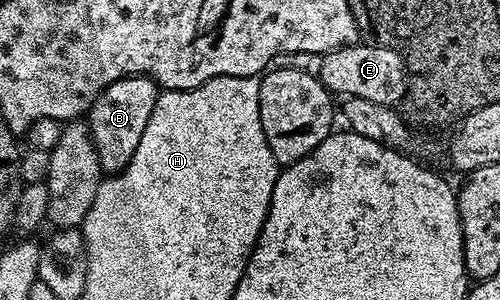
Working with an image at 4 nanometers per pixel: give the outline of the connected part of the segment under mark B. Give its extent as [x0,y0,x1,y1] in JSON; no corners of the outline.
[89,74,160,175]

